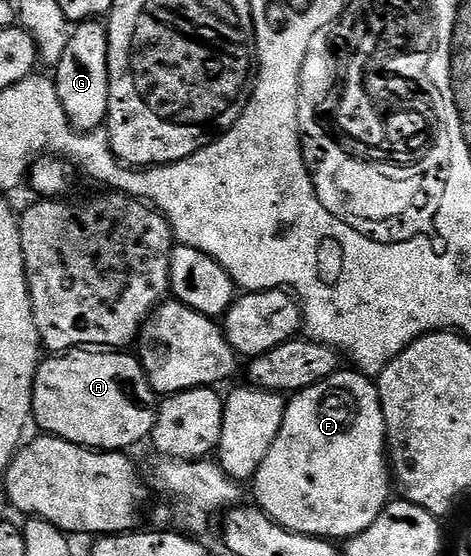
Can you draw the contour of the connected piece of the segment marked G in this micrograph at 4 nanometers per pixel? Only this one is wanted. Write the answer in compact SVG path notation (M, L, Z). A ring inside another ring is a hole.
M86 21L72 28L67 49L55 68L55 82L59 101L63 101L63 113L75 131L96 131L106 126L109 118L109 32L101 21Z

